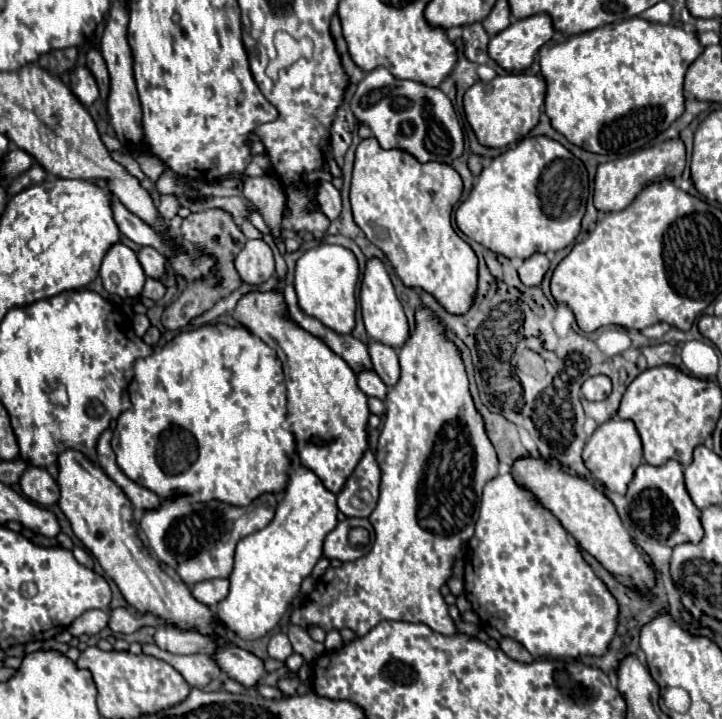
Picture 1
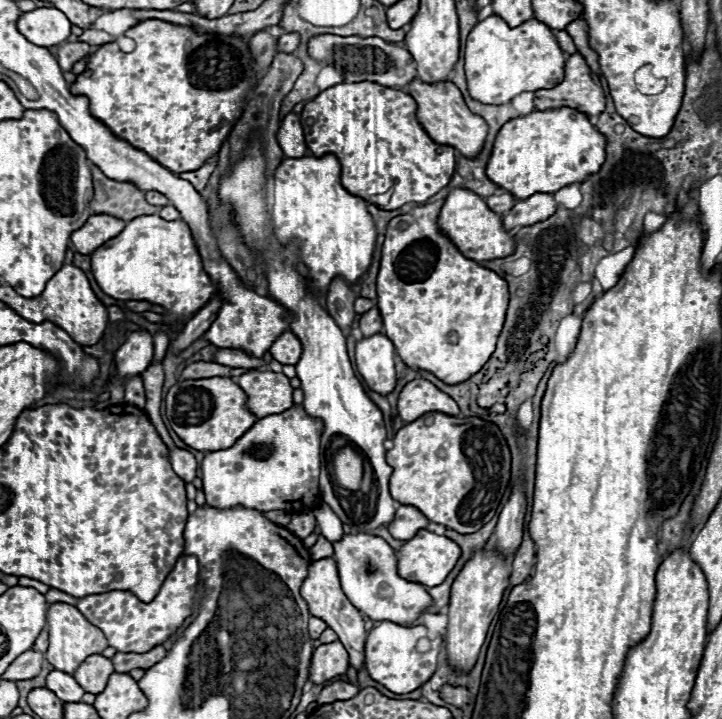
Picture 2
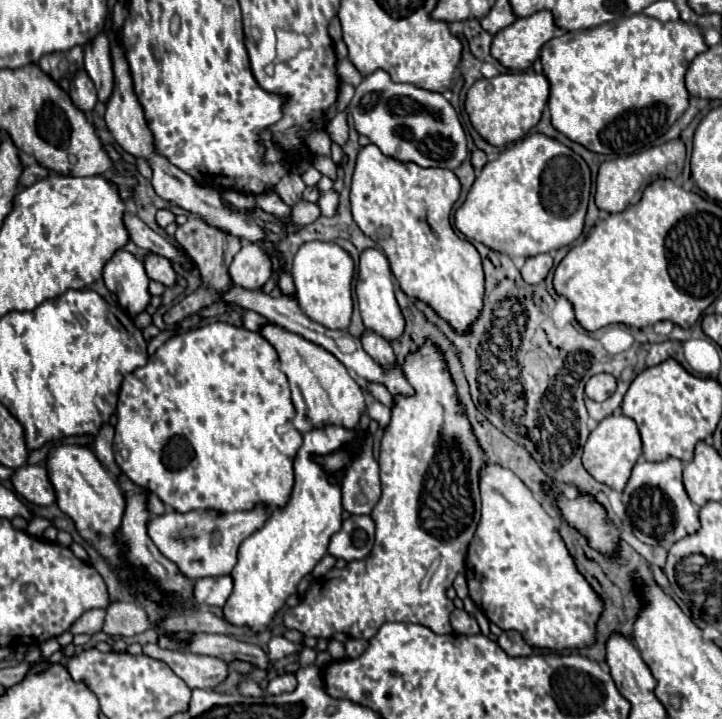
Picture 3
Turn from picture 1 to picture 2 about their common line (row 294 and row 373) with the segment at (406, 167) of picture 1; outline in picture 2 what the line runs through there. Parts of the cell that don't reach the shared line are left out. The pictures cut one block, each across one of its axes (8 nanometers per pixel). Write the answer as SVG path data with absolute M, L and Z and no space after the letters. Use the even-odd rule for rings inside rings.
M436 200L390 220L378 272L378 308L386 336L394 342L396 352L410 368L422 368L436 374L446 384L458 384L480 372L490 360L508 308L508 284L496 272L466 258L440 230L438 214L442 204L444 200Z

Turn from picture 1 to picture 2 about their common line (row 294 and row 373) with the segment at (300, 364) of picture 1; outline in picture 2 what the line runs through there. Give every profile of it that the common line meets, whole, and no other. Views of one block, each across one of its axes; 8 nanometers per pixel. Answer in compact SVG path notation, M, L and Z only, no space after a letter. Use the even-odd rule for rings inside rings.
M250 370L238 378L238 386L248 394L248 408L258 418L284 412L294 404L294 388L282 372Z

